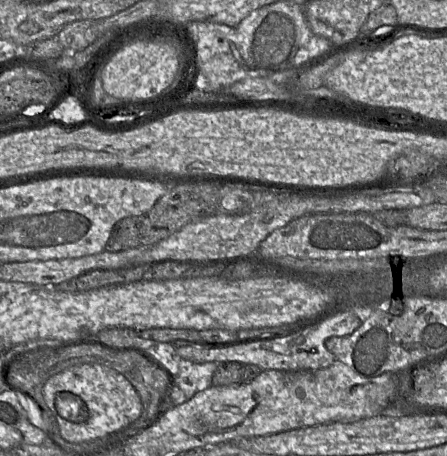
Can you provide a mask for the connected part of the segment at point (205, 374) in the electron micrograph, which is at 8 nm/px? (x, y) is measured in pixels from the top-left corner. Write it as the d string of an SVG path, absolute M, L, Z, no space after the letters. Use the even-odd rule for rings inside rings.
M181 359L179 371L173 377L173 386L170 390L172 405L182 404L191 399L199 391L213 385L213 375L218 363L195 363Z

